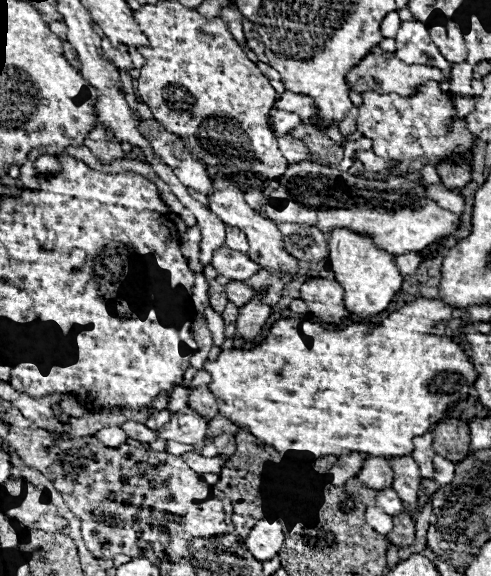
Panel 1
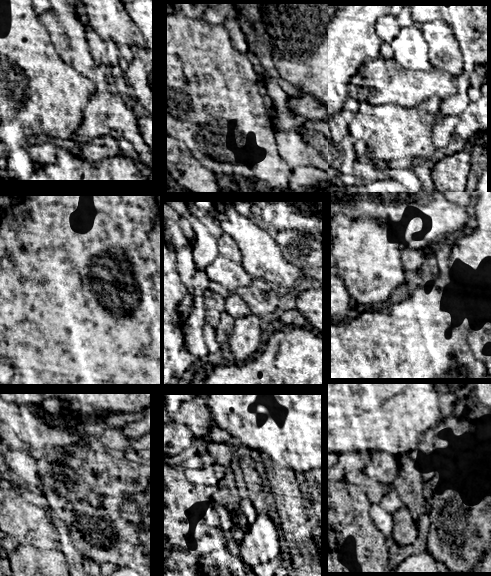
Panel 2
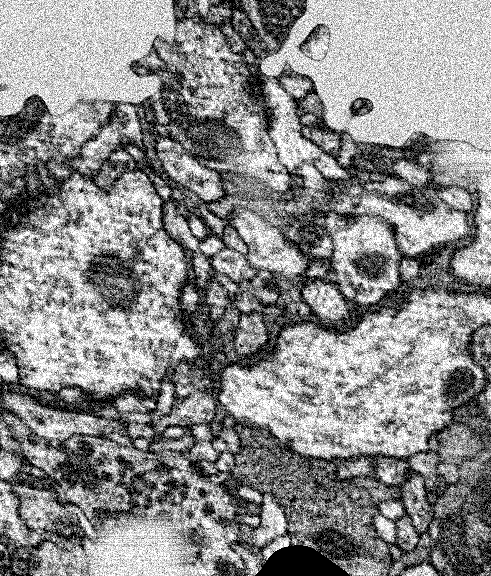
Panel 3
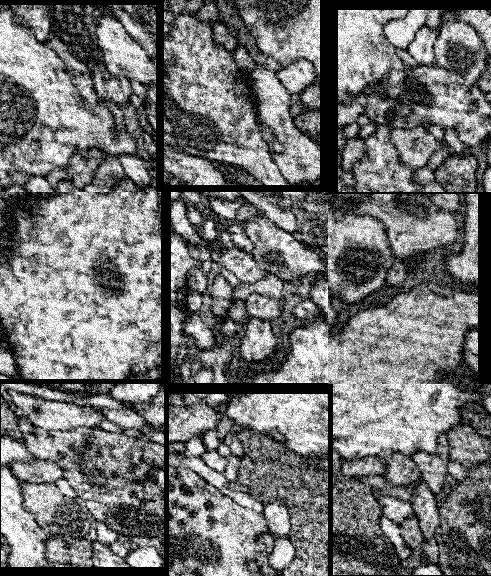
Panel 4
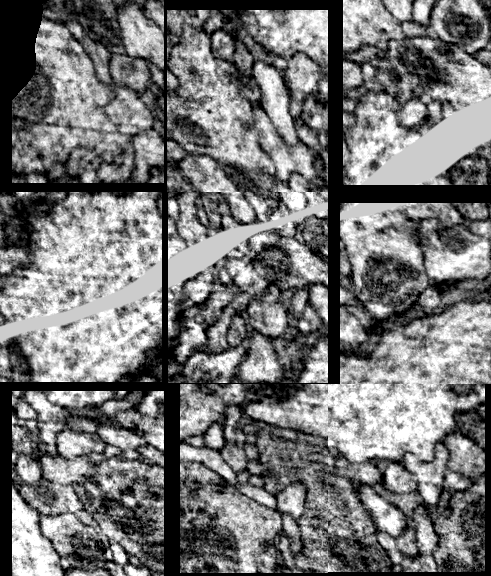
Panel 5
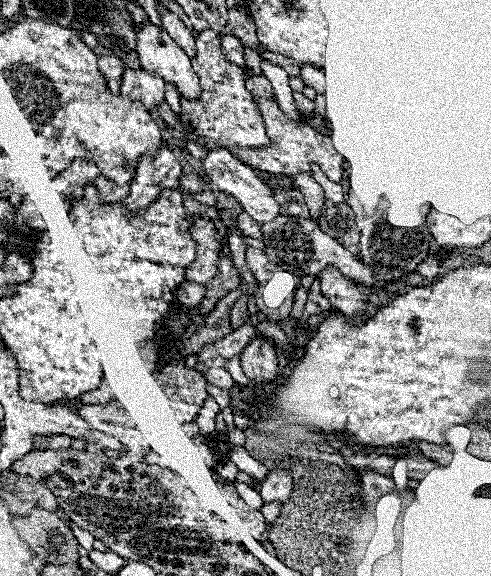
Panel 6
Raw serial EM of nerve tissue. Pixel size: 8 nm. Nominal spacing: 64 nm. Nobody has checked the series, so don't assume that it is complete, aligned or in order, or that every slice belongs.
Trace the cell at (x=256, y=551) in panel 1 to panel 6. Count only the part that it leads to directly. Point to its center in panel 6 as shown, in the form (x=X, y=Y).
(x=279, y=485)

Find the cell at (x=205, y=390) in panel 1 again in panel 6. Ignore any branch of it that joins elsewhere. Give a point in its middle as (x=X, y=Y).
(x=151, y=514)

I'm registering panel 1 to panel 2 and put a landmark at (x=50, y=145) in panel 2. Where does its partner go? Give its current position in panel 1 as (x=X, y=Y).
(x=62, y=158)

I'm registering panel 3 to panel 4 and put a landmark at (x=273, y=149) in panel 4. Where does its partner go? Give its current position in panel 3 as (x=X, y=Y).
(x=281, y=156)

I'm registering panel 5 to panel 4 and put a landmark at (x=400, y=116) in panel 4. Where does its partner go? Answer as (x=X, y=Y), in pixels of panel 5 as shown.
(x=398, y=84)

